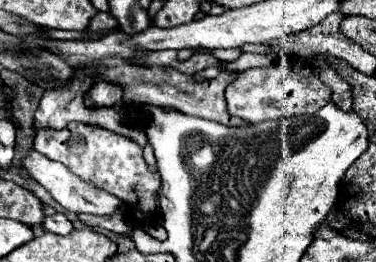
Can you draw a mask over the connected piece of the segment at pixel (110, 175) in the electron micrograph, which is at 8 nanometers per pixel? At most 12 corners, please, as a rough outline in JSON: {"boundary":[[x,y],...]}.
{"boundary":[[109,129],[39,131],[35,151],[129,203],[157,211],[159,175]]}

